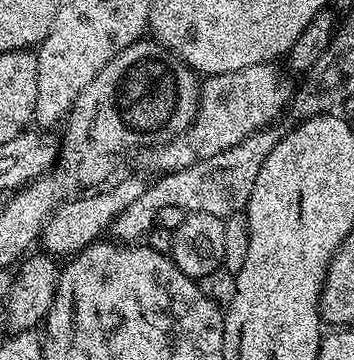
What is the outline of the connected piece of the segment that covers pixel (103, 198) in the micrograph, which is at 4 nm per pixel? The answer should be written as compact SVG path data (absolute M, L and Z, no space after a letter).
M124 178L113 190L101 189L99 192L88 192L83 196L77 196L64 202L52 213L48 218L48 223L44 225L42 231L43 249L53 256L61 256L60 254L75 256L79 254L91 242L97 241L103 235L100 234L103 230L105 233L111 227L112 221L118 216L118 212L122 212L122 208L127 208L131 202L138 200L138 196L142 196L145 185L145 179Z

